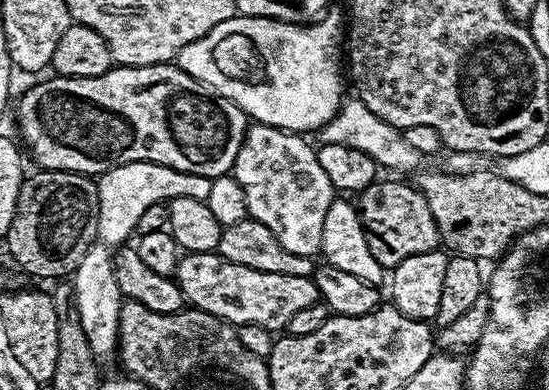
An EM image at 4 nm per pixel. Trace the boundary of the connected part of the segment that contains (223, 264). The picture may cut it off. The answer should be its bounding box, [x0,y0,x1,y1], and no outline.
[174,251,320,334]

